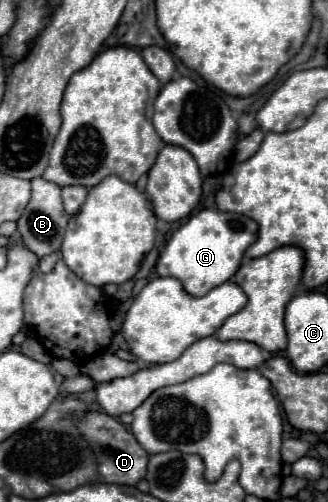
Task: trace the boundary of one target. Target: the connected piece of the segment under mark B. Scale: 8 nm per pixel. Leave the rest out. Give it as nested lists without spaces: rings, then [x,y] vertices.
[[[42,177],[32,179],[30,183],[32,183],[32,197],[30,197],[22,217],[18,219],[18,231],[20,231],[24,245],[30,251],[34,251],[38,257],[42,257],[42,255],[48,255],[48,253],[60,249],[70,215],[64,211],[64,205],[62,205],[62,197],[60,197],[62,187],[58,187],[56,183],[50,183]]]

